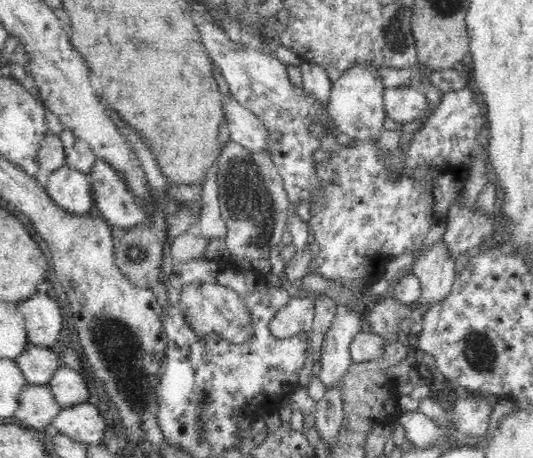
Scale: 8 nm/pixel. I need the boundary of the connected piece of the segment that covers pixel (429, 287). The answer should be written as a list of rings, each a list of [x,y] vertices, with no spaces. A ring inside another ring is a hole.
[[[443,240],[434,243],[413,262],[411,272],[419,278],[421,284],[421,295],[417,304],[428,304],[424,308],[429,310],[450,294],[457,277],[454,271],[455,263],[456,259],[446,251]]]

